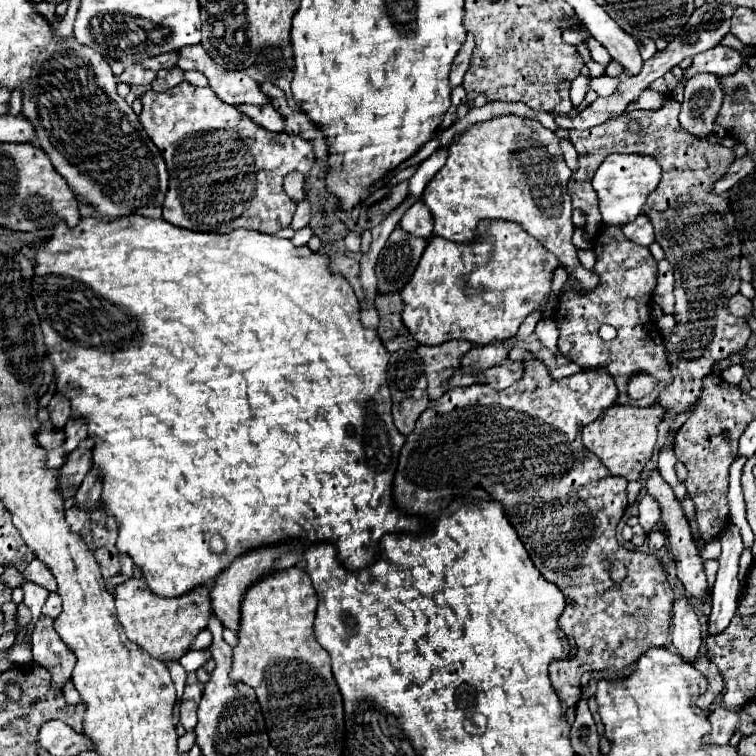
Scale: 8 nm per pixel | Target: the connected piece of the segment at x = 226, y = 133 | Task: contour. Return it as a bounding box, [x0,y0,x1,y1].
[139,80,315,234]

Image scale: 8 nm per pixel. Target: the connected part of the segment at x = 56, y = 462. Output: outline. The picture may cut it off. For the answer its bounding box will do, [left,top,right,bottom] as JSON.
[47,448,67,468]

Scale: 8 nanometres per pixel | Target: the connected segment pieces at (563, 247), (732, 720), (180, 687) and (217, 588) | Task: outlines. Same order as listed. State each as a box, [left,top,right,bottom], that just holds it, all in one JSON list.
[[421,114,599,294],[707,708,739,744],[164,661,187,701],[211,544,305,632]]

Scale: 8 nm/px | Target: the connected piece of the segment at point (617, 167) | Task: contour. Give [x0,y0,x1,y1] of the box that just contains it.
[593,154,661,226]

